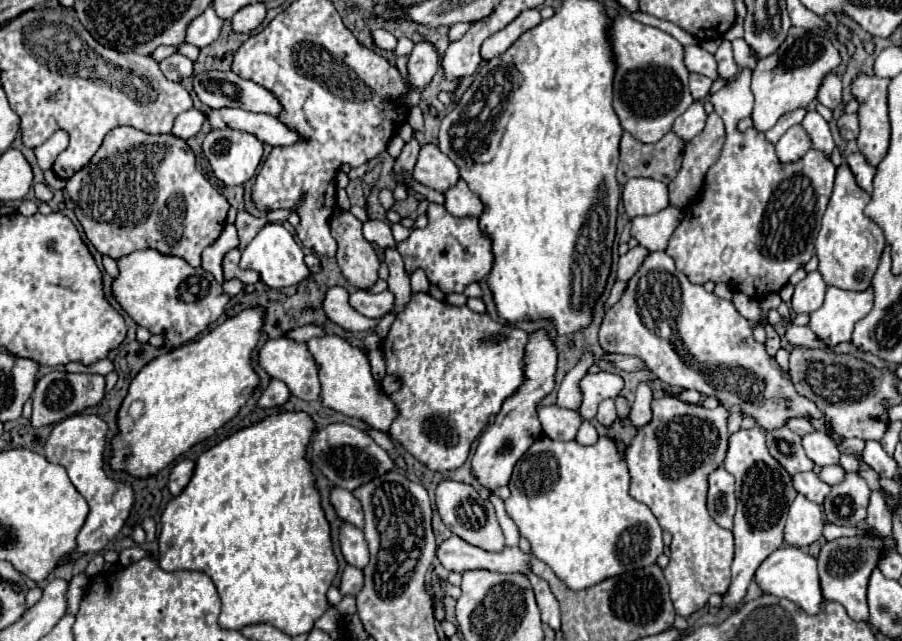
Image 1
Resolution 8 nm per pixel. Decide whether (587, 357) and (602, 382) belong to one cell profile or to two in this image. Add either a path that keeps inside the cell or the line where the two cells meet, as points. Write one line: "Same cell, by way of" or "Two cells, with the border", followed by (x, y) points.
Two cells, with the border (578, 411), (579, 405), (582, 403), (582, 393), (580, 392), (579, 383), (580, 380), (589, 371)

